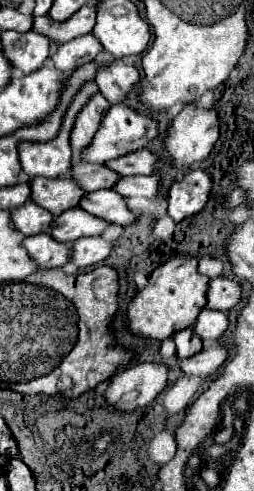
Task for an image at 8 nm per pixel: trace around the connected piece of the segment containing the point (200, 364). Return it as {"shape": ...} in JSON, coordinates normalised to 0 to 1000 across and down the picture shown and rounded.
{"shape":[[[823,701],[823,709],[799,709],[760,729],[736,729],[713,737],[713,754],[728,766],[831,766],[894,729],[894,713],[862,701]]]}

